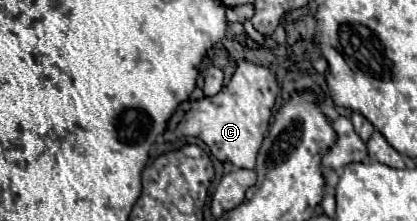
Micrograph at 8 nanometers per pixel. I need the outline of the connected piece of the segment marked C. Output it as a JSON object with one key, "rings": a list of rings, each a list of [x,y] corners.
{"rings":[[[243,59],[237,63],[237,69],[229,83],[217,95],[203,97],[197,101],[185,101],[179,107],[185,111],[175,131],[179,129],[181,135],[199,137],[219,161],[229,161],[235,167],[253,169],[257,151],[267,133],[277,91],[279,91],[277,81],[269,69]]]}

